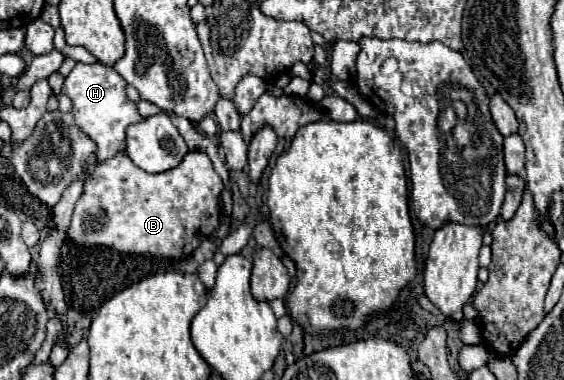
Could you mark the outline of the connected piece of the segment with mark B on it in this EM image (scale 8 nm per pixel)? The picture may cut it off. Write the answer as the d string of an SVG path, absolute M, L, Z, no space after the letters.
M199 150L189 152L177 168L163 174L147 174L141 168L137 168L129 160L129 156L117 154L115 158L101 162L91 170L85 182L85 192L75 204L75 212L67 236L79 246L109 246L127 254L151 254L163 258L181 258L183 255L187 257L201 242L199 228L205 216L207 216L207 236L211 236L211 232L219 226L221 190L223 190L223 180L213 170L213 164L205 152Z

